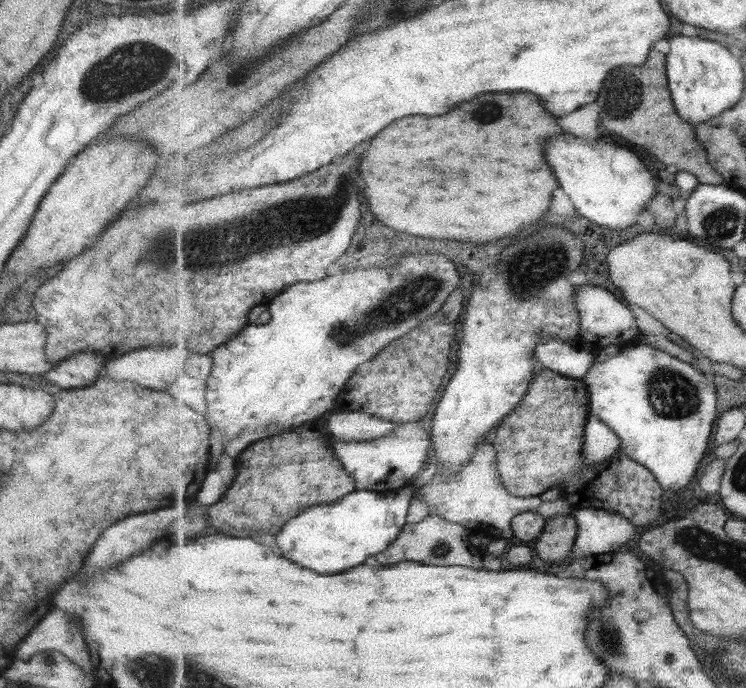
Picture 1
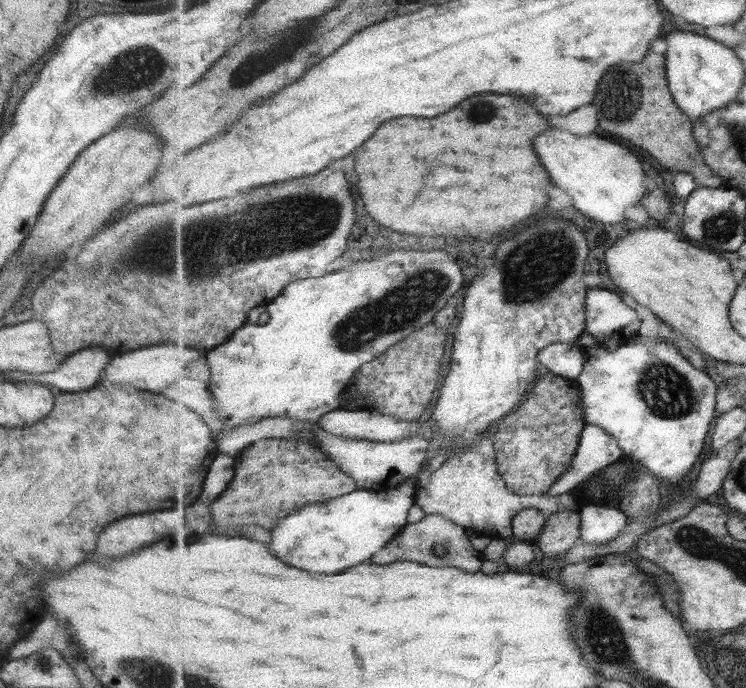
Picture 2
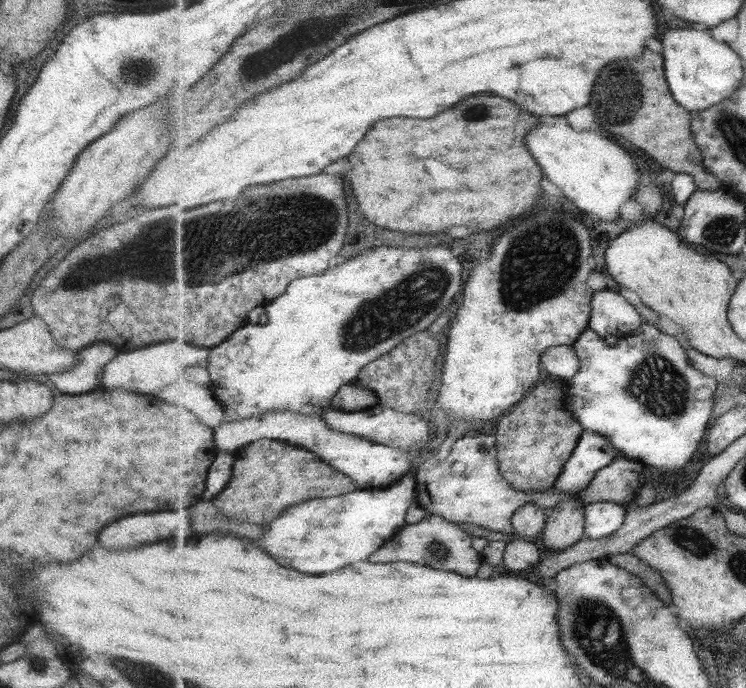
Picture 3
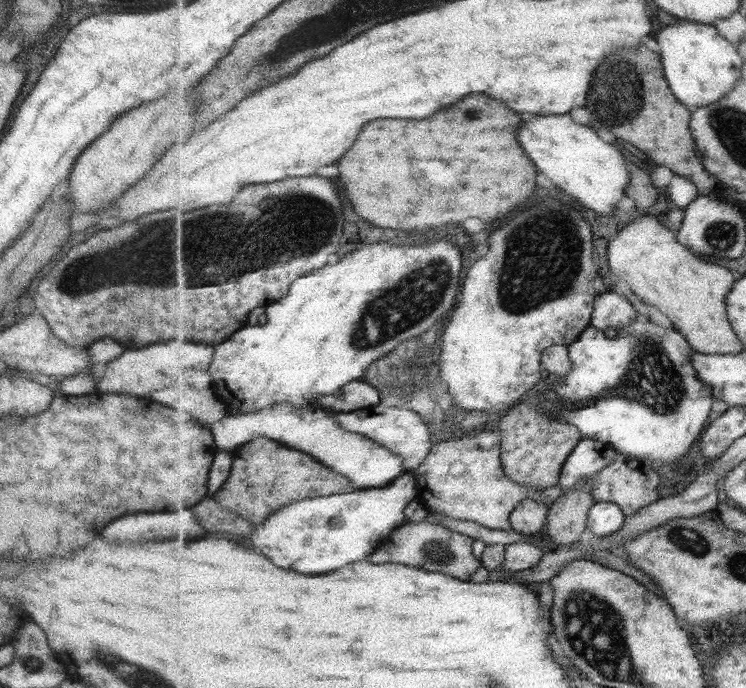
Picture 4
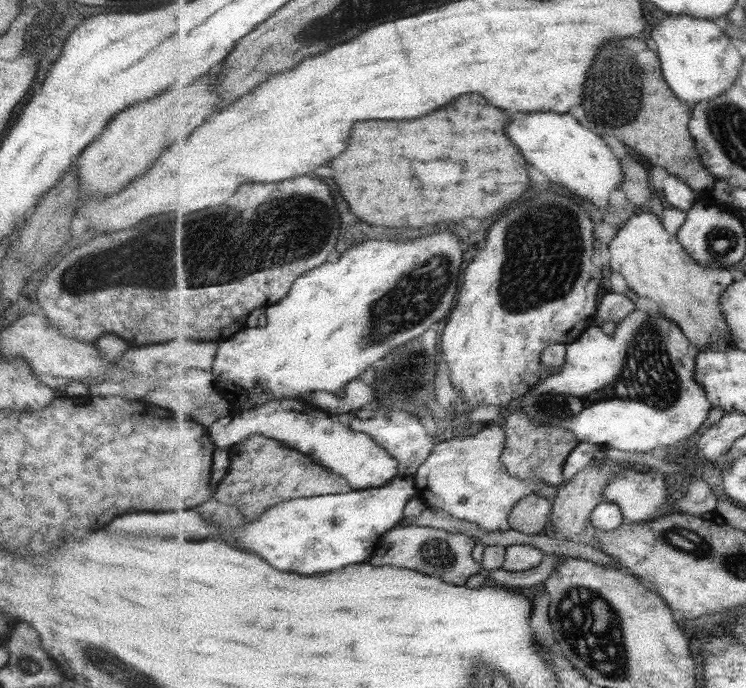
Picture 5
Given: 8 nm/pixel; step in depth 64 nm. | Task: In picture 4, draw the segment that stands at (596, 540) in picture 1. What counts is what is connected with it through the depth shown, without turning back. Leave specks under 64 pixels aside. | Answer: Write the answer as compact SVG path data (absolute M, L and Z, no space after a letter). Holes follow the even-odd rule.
M607 501L598 502L590 508L588 528L597 536L606 537L621 530L626 517L618 504Z

